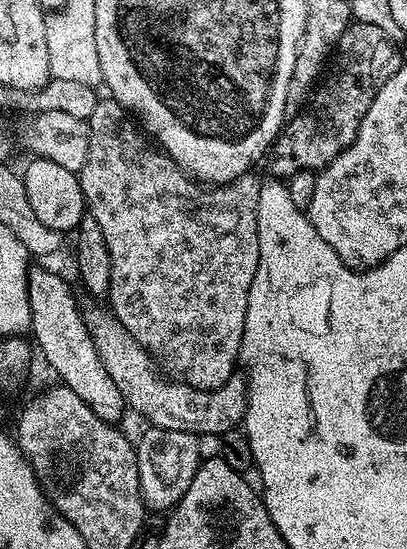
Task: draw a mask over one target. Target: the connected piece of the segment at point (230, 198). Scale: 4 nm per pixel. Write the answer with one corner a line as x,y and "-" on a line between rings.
104,98
96,103
93,114
87,119
89,130
89,156
85,158
85,166
77,173
79,185
83,191
83,199
89,214
97,218
97,226
101,226
101,234
105,234
105,242
109,246
111,255
111,290
109,293
110,311
137,338
137,342
147,351
156,365
168,377
181,378
189,386
212,389
221,387
231,376
236,375
239,347
243,341
245,330
245,314
247,313
247,299
249,290
253,286
253,278
257,274
259,261
259,239
257,238
257,202
259,201
260,177
255,174
238,176
222,186
207,186
196,182
188,176
182,168
178,168
173,158
160,150
142,131
135,129
136,121
132,119
126,108
117,101

